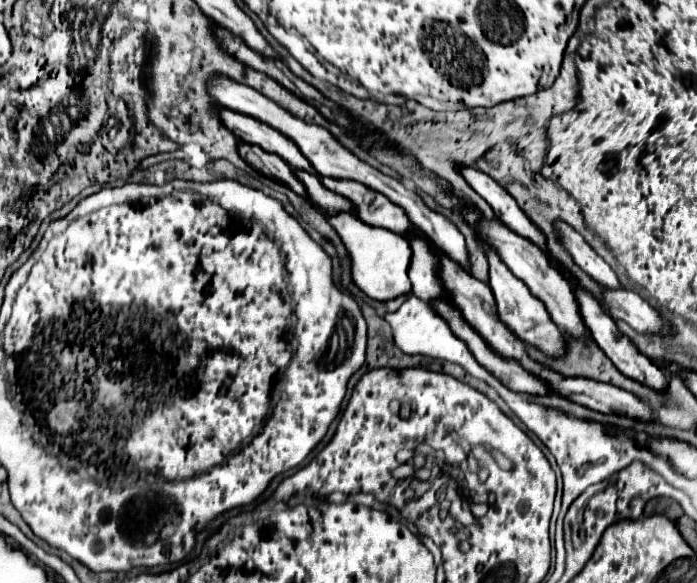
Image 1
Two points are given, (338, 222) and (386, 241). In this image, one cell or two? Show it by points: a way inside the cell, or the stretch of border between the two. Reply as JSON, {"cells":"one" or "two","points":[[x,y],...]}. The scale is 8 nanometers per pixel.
{"cells":"one","points":[[362,235]]}

